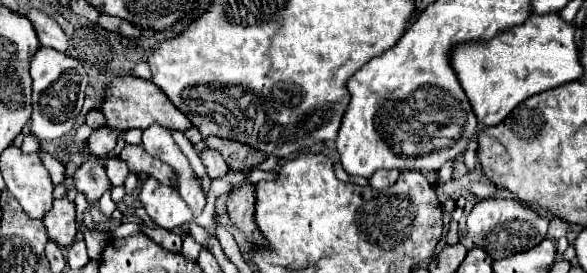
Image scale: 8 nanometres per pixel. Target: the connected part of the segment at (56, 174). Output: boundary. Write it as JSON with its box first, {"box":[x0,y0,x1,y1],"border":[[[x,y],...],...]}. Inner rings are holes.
{"box":[39,150,65,184],"border":[[[43,150],[39,152],[39,156],[41,156],[41,162],[43,162],[43,166],[49,170],[49,176],[51,176],[53,184],[61,184],[61,182],[63,182],[63,178],[65,178],[63,164],[61,164],[57,158],[53,158],[51,154],[43,152]]]}

